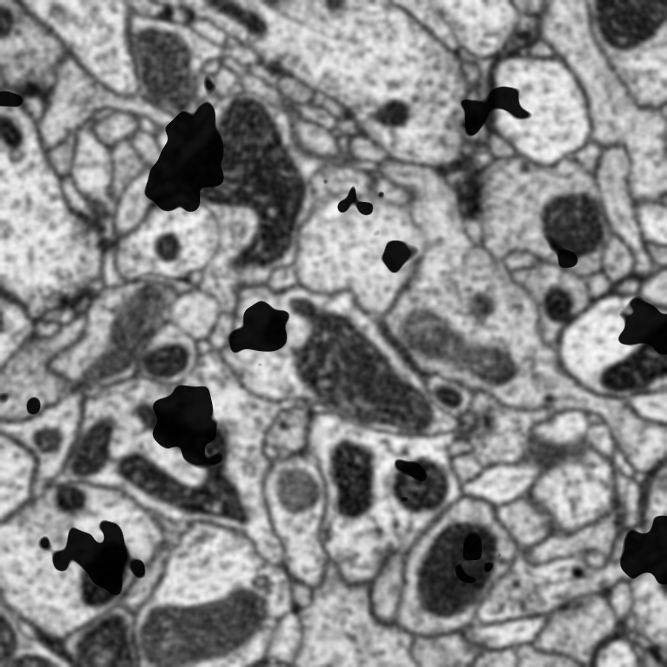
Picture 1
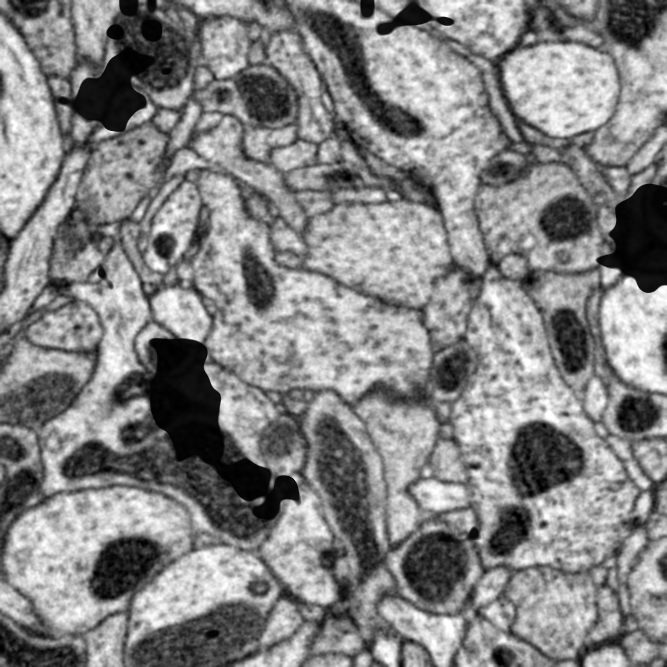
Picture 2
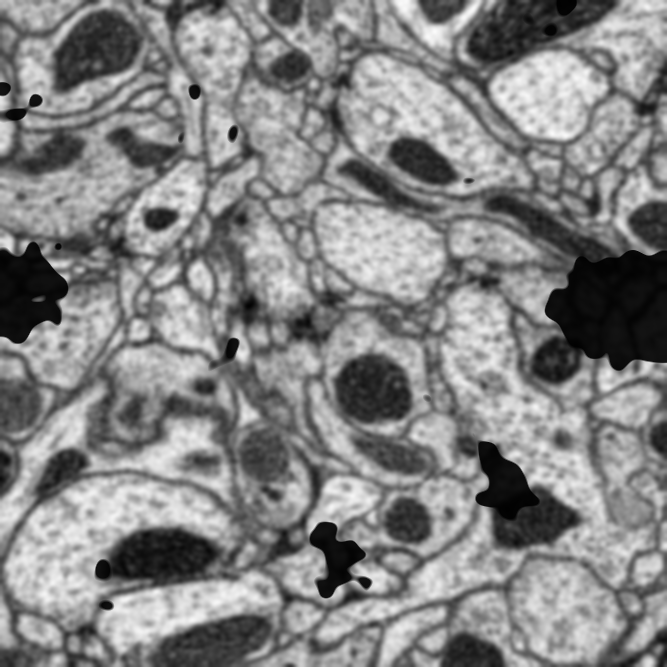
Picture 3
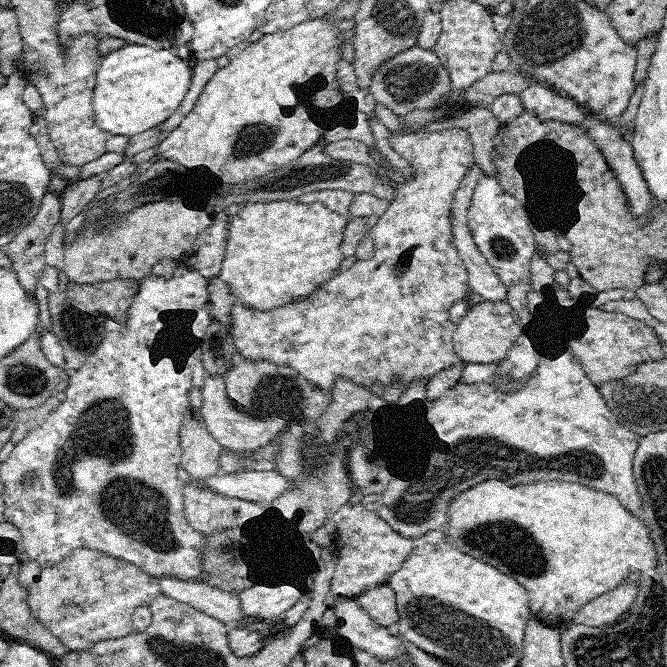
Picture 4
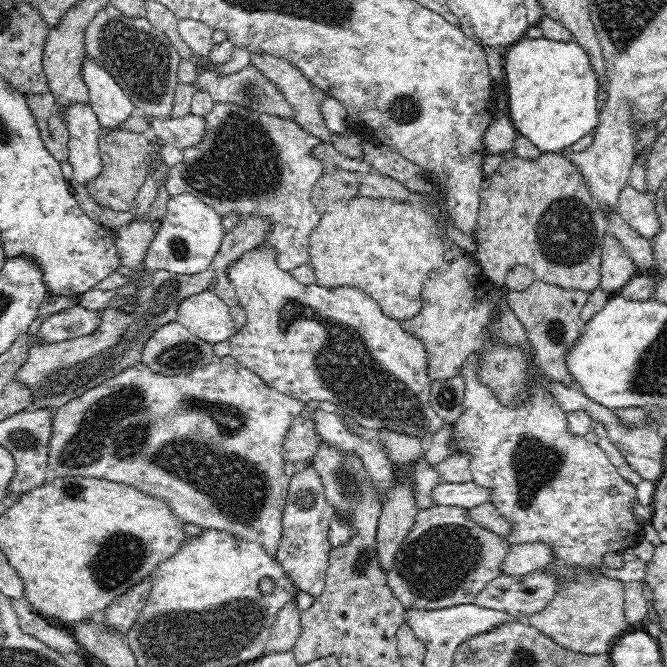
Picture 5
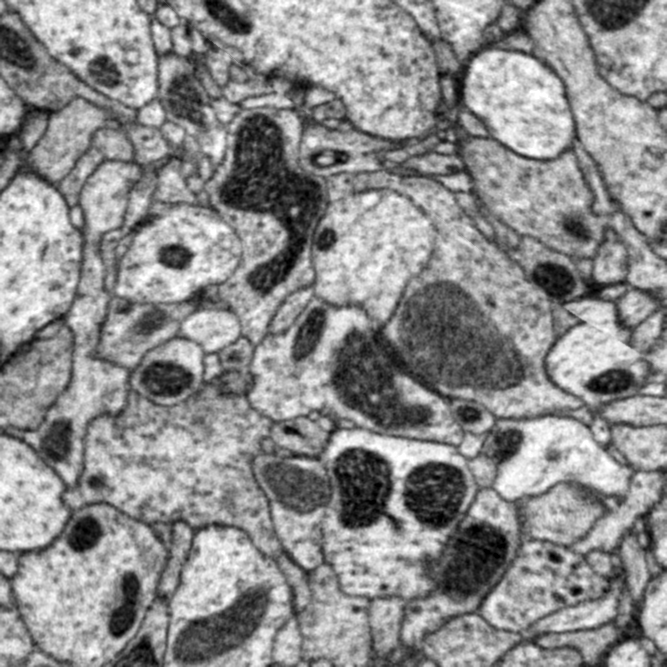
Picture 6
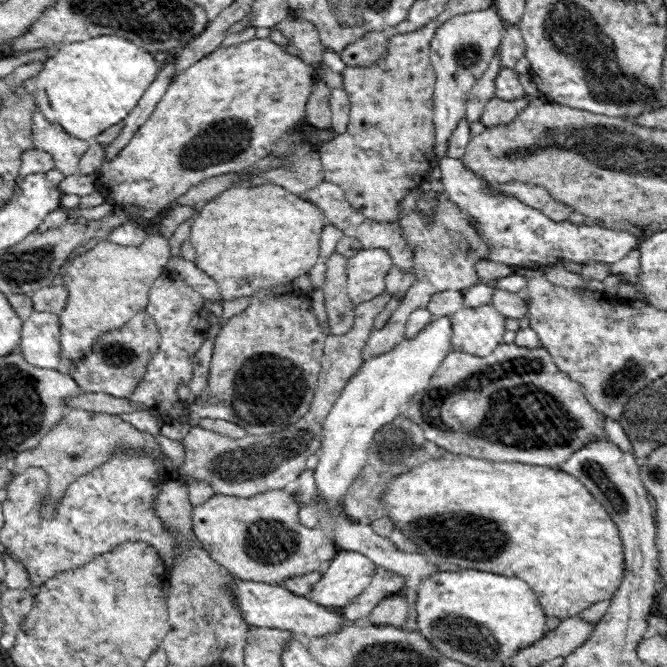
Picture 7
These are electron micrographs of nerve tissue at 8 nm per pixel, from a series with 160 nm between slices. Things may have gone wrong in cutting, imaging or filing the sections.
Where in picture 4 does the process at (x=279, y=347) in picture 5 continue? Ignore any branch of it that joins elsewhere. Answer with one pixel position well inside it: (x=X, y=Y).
(x=391, y=319)

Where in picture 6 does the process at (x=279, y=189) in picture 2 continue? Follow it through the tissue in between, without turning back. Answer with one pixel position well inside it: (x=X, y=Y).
(x=54, y=157)

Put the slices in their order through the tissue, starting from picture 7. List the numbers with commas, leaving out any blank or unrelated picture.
7, 3, 4, 2, 5, 1, 6

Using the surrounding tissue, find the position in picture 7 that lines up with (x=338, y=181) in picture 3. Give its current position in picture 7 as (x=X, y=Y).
(x=313, y=177)

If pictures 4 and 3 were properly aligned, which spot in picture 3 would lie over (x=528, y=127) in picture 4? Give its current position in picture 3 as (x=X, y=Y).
(x=143, y=126)

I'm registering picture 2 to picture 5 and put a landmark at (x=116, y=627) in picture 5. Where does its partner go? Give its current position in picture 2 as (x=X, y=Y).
(x=105, y=640)

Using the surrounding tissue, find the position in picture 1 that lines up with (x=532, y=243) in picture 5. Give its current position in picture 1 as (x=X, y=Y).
(x=533, y=237)

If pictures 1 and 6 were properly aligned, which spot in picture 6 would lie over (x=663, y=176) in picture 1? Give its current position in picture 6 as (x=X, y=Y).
(x=660, y=178)

